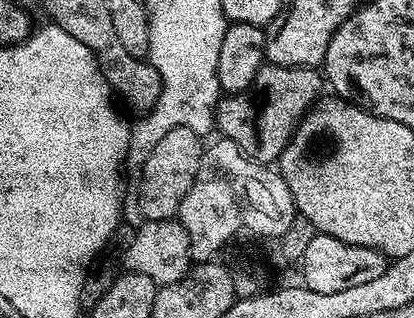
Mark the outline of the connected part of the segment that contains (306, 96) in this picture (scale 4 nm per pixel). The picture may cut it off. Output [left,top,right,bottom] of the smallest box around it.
[242,64,323,165]

